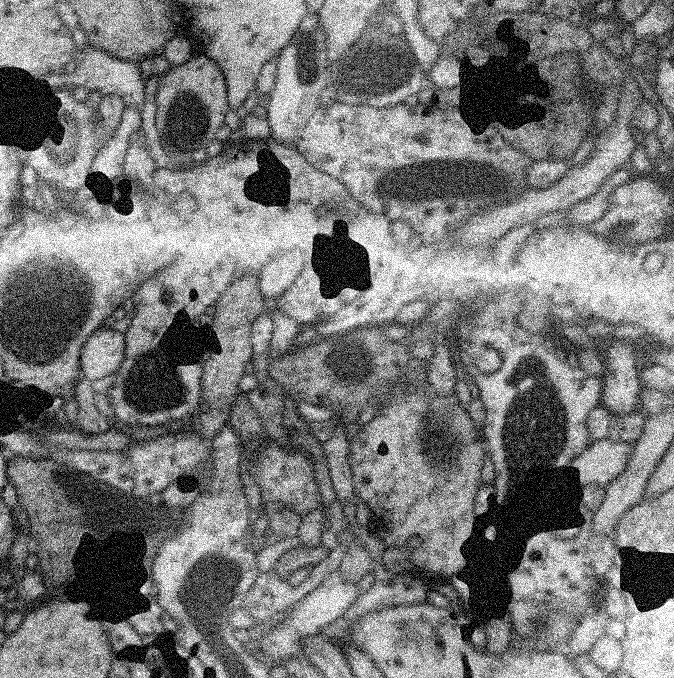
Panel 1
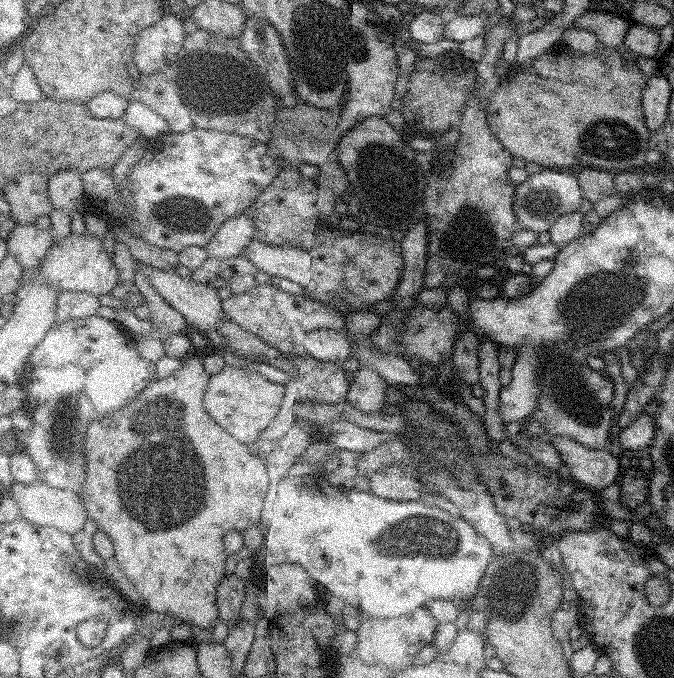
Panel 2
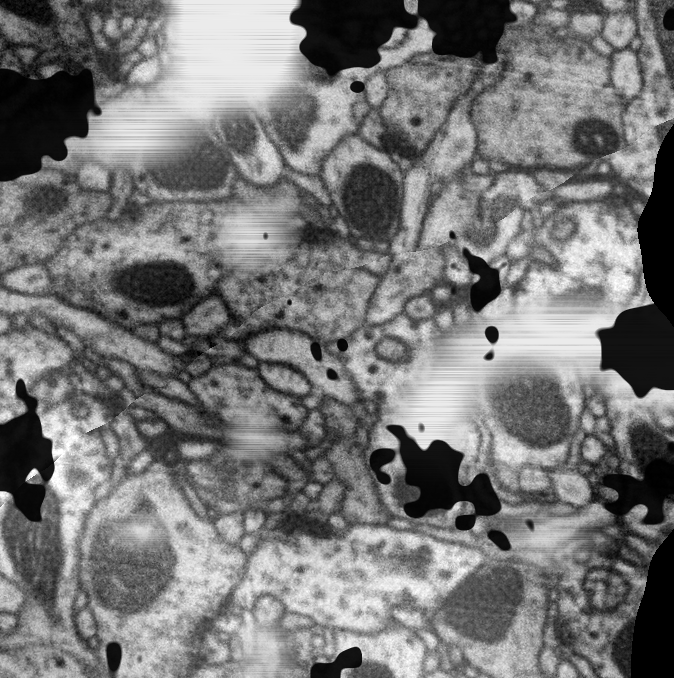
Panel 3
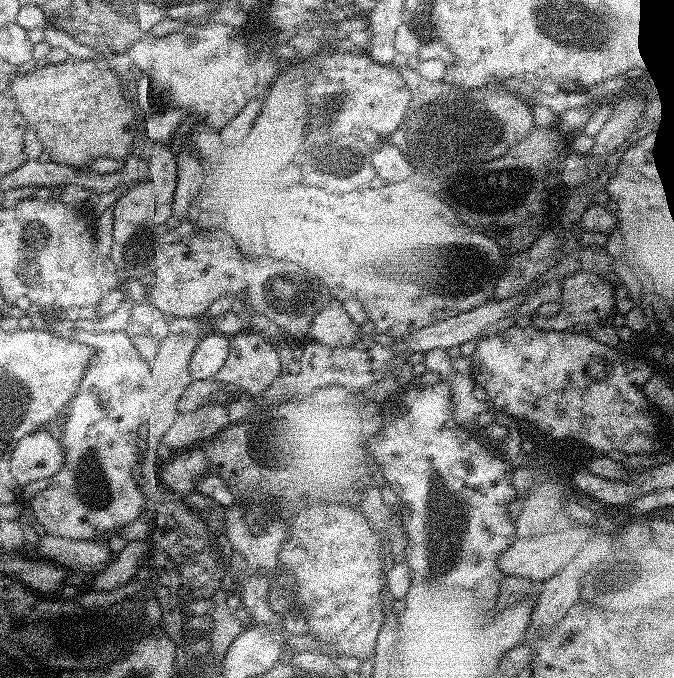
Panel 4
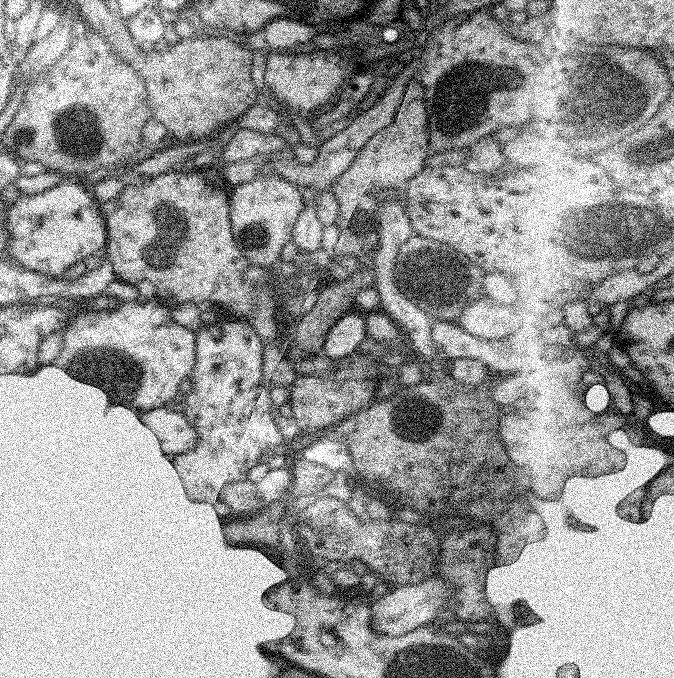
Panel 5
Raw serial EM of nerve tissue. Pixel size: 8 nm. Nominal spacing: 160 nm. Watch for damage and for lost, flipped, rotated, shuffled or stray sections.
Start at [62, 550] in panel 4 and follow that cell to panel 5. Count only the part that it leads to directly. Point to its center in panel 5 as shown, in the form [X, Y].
[242, 496]

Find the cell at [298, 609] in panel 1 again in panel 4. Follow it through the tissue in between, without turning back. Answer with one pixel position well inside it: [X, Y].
[258, 651]

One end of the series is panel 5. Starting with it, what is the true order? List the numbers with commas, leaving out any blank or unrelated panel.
5, 4, 1, 3, 2

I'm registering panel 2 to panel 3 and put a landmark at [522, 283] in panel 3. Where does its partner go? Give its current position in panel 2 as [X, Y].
[562, 266]

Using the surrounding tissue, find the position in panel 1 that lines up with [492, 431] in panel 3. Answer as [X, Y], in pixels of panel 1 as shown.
[73, 340]

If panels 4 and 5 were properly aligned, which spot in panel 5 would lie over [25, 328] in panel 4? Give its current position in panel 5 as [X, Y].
[144, 306]

